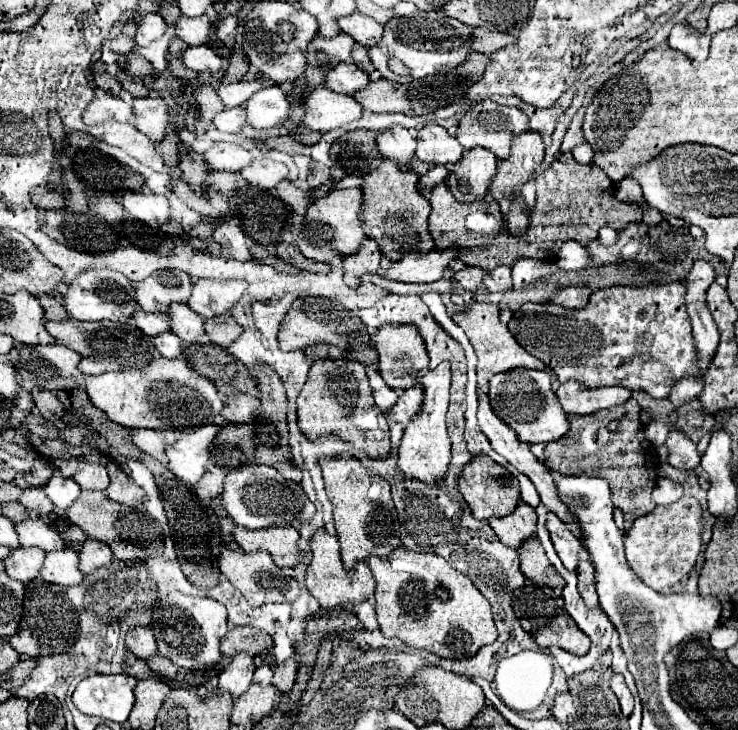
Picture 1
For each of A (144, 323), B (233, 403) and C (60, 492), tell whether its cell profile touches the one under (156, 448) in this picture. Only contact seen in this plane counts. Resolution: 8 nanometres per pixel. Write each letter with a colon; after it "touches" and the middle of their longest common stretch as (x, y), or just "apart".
A: apart
B: apart
C: apart

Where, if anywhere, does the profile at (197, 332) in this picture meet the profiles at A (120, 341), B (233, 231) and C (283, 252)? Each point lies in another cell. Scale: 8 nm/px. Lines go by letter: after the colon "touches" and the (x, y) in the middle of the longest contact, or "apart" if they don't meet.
A: apart
B: apart
C: apart

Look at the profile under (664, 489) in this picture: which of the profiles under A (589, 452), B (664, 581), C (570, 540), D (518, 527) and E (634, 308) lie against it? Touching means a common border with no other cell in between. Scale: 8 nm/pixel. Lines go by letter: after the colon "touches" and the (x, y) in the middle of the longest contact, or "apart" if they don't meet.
A: touches (651, 492)
B: touches (669, 503)
C: apart
D: apart
E: apart

